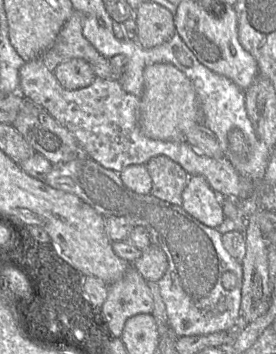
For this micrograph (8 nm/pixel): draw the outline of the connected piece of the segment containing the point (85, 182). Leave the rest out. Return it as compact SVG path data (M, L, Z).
M90 157L64 164L53 164L45 183L52 188L76 195L103 217L125 217L133 227L143 226L147 229L151 243L160 247L168 260L168 268L157 283L166 306L168 325L177 338L228 331L236 325L240 316L243 270L241 264L225 250L222 235L216 228L202 224L181 206L173 205L151 194L135 193L125 186L119 173L103 167Z

